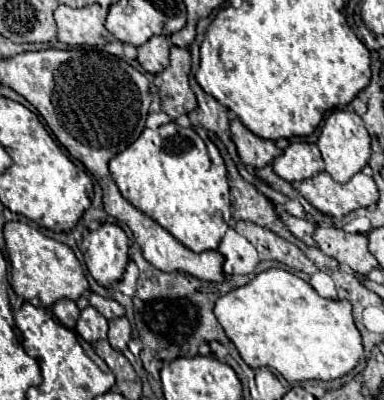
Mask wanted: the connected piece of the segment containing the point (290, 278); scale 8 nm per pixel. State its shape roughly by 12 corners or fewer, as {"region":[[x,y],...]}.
{"region":[[281,268],[221,296],[247,366],[341,378],[363,354],[351,304]]}

